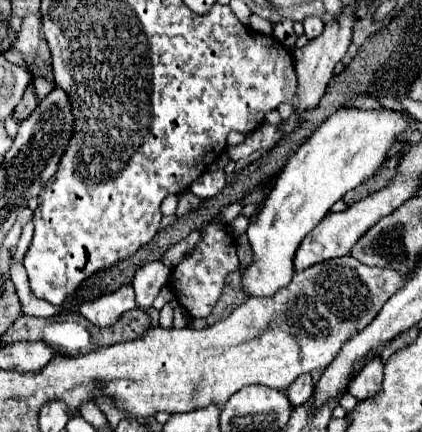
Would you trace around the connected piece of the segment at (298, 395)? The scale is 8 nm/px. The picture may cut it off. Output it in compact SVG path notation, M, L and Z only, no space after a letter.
M304 373L304 375L300 375L300 377L288 387L286 395L288 395L290 403L296 407L296 405L304 405L304 403L310 399L312 391L314 391L312 375L310 375L310 373Z

